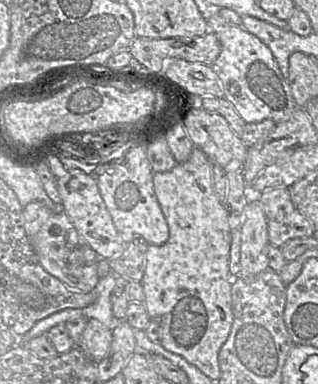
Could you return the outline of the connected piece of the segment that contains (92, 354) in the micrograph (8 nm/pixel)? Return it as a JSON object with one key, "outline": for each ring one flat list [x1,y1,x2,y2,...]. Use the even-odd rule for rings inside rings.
{"outline":[[89,318,77,347,89,360,97,364,109,352,112,340,111,328,97,319]]}

